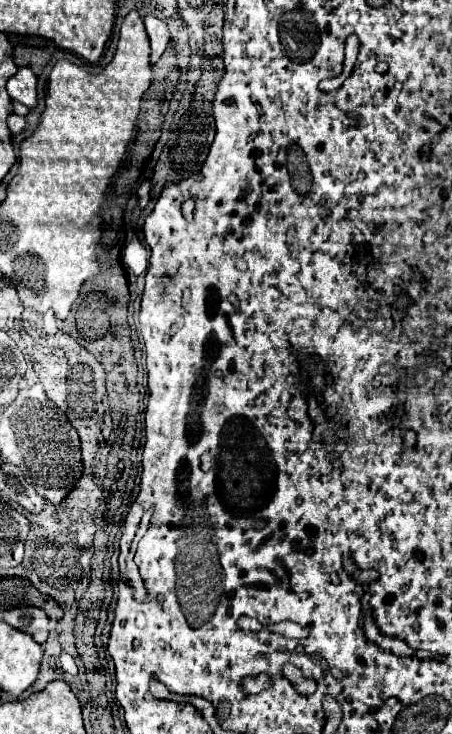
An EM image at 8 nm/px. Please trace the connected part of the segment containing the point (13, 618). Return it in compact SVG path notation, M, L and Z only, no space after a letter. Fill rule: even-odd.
M15 607L15 609L9 609L5 611L3 615L3 621L9 623L11 627L23 631L23 633L29 633L37 643L45 643L47 641L47 615L43 609L39 607Z

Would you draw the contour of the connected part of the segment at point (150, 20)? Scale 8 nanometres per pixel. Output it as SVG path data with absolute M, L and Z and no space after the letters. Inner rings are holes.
M153 15L145 17L145 27L151 41L151 65L155 65L169 45L169 31L167 31L167 25Z

